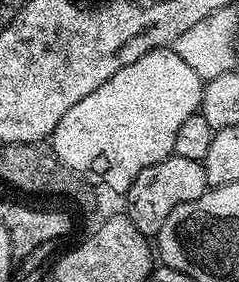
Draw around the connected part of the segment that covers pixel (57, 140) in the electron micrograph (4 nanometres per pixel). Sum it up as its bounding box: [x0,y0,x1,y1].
[50,46,204,193]

